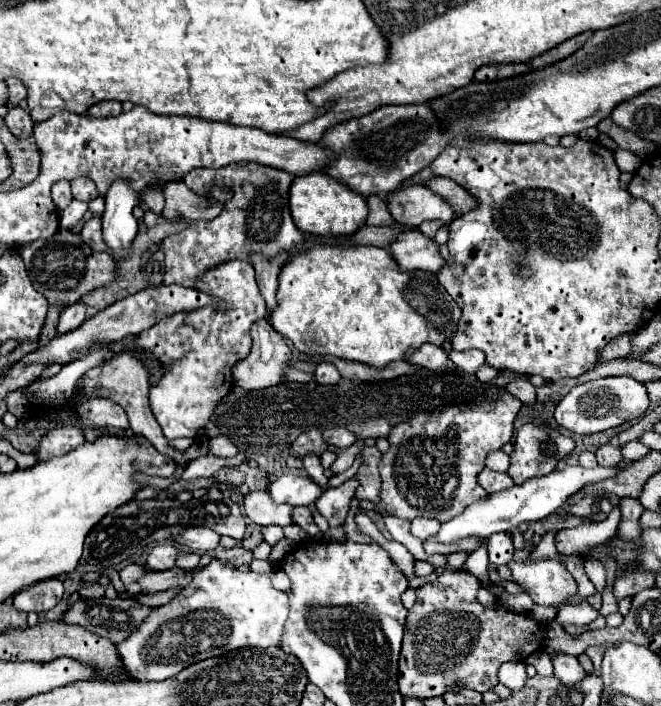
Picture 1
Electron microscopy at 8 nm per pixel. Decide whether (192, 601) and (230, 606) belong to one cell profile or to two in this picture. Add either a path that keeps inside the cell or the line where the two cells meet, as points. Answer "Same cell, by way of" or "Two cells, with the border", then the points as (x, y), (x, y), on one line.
Same cell, by way of (211, 602)

